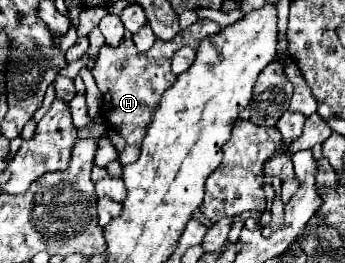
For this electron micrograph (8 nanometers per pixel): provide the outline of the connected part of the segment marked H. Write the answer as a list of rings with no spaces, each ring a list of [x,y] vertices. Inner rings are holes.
[[[200,20],[192,24],[188,30],[182,30],[174,40],[164,42],[156,40],[154,46],[148,52],[138,52],[132,40],[120,42],[120,46],[112,48],[104,44],[100,52],[96,54],[96,62],[92,68],[92,76],[104,96],[104,120],[114,126],[114,130],[124,136],[126,148],[120,154],[120,164],[126,166],[130,162],[136,162],[140,156],[140,138],[144,138],[144,130],[148,130],[148,120],[152,120],[152,114],[156,112],[156,106],[166,92],[176,82],[176,76],[170,70],[170,60],[182,44],[190,44],[192,48],[198,48],[200,40],[216,34],[220,26],[211,20]]]

